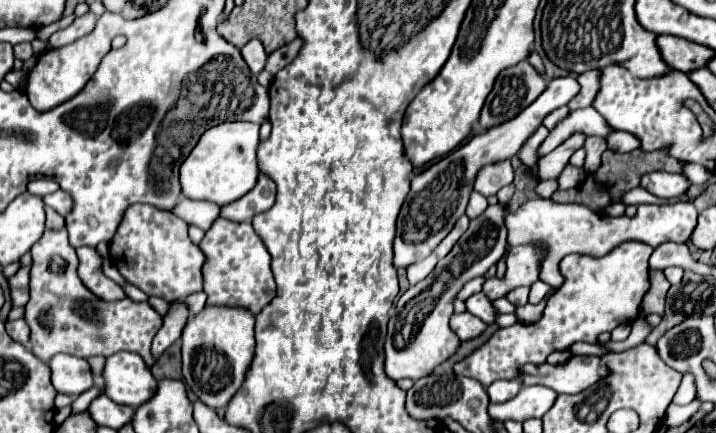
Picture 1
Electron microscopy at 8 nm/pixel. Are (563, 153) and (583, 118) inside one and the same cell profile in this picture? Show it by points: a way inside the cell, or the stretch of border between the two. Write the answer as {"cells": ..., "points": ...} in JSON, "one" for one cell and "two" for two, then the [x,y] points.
{"cells":"two","points":[[539,158],[555,151],[574,133],[582,132],[587,136]]}

